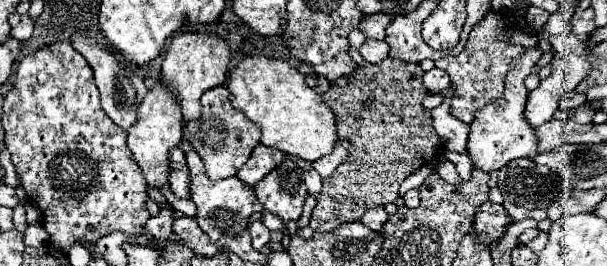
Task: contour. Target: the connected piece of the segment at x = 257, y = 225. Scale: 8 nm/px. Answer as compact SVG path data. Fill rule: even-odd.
M260 220L252 222L252 226L250 226L248 230L250 230L250 234L252 234L252 248L254 248L254 250L260 250L262 246L268 244L268 240L270 240L270 230L268 230Z

